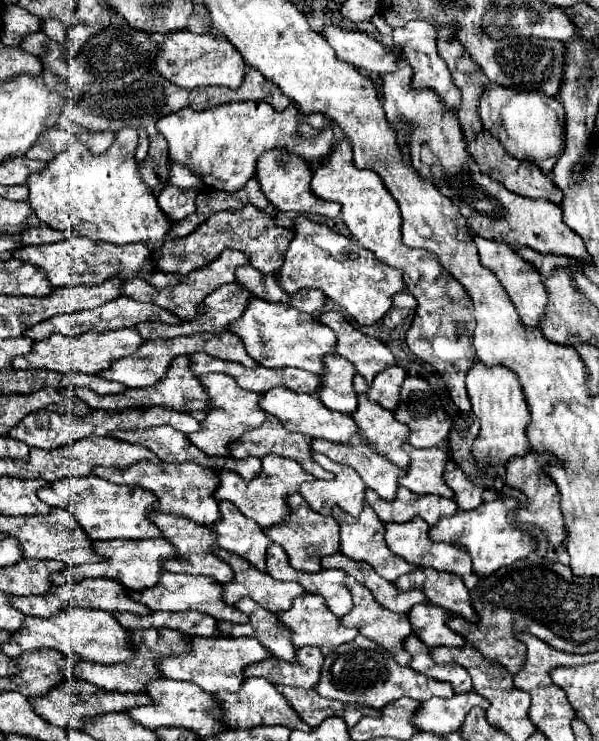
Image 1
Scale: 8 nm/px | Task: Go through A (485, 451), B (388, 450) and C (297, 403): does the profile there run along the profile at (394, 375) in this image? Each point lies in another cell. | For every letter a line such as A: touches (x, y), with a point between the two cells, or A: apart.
A: apart
B: touches (377, 403)
C: apart

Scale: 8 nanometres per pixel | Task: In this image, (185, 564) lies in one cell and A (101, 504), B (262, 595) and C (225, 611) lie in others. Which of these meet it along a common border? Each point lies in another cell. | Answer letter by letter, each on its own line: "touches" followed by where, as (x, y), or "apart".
A: touches (152, 523)
B: touches (224, 562)
C: touches (193, 574)

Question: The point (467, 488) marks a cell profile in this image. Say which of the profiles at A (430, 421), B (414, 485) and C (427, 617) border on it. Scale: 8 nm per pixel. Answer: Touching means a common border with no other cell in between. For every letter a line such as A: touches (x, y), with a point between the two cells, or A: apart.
A: apart
B: touches (447, 484)
C: apart

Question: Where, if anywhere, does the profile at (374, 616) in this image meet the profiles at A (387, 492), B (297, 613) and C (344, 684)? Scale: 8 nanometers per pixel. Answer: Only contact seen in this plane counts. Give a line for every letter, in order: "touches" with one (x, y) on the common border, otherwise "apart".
A: apart
B: touches (347, 626)
C: touches (384, 648)

